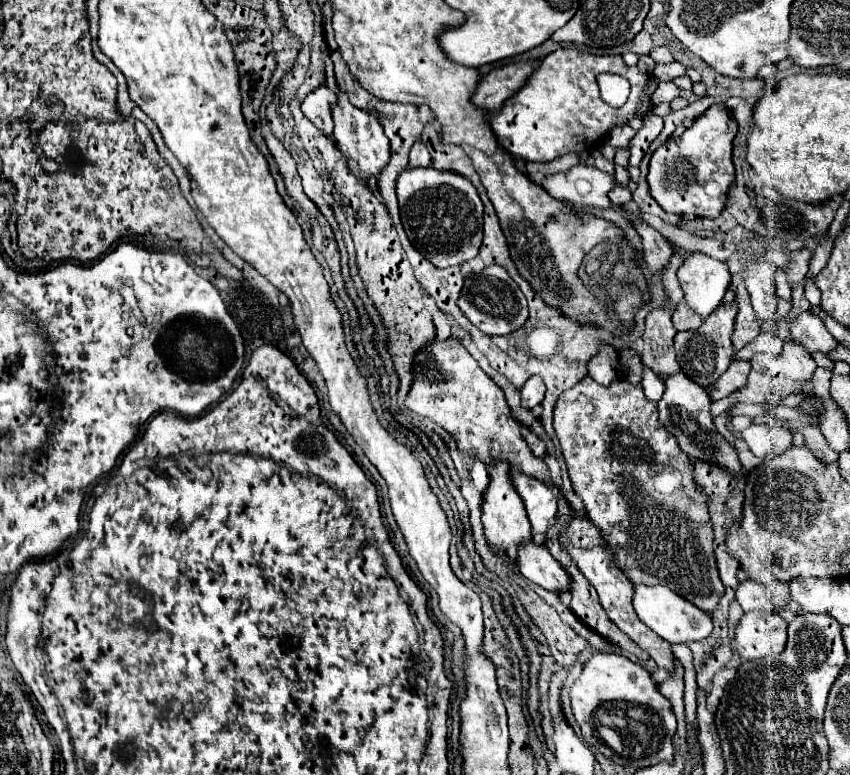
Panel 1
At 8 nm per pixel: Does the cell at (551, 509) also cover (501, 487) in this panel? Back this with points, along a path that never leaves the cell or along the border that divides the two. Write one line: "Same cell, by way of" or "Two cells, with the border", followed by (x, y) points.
Two cells, with the border (511, 473), (510, 477), (513, 486), (515, 487), (517, 494), (520, 496), (520, 499), (523, 501), (532, 528), (532, 535)

